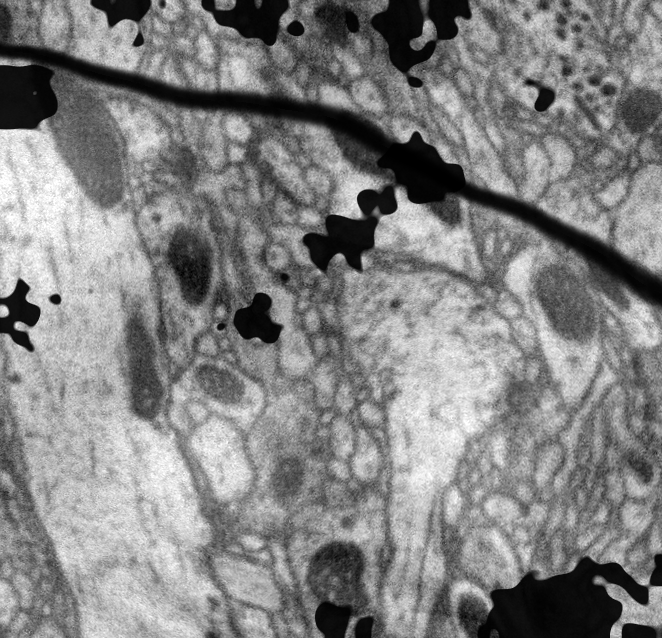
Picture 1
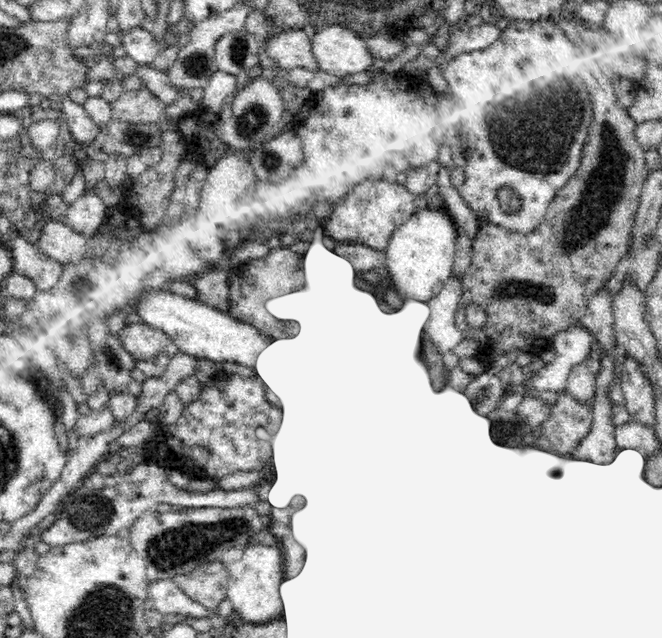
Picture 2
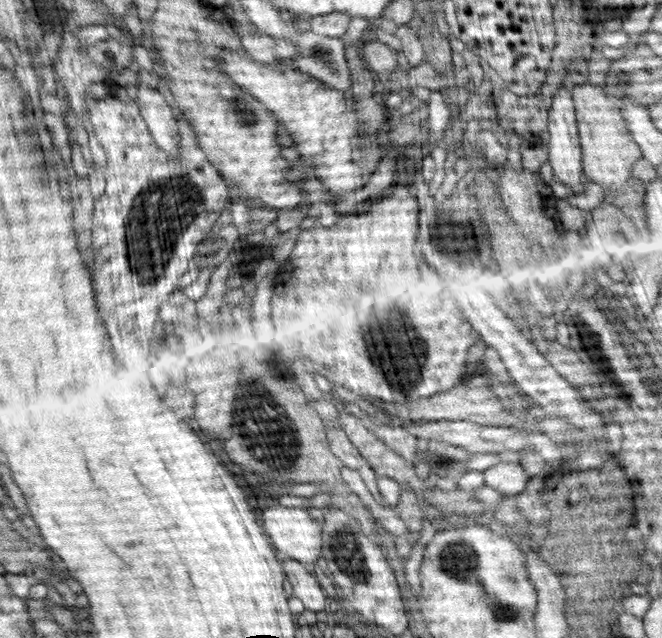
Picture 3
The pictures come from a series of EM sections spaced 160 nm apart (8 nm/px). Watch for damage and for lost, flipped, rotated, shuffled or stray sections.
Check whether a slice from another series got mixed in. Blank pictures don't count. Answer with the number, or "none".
2

